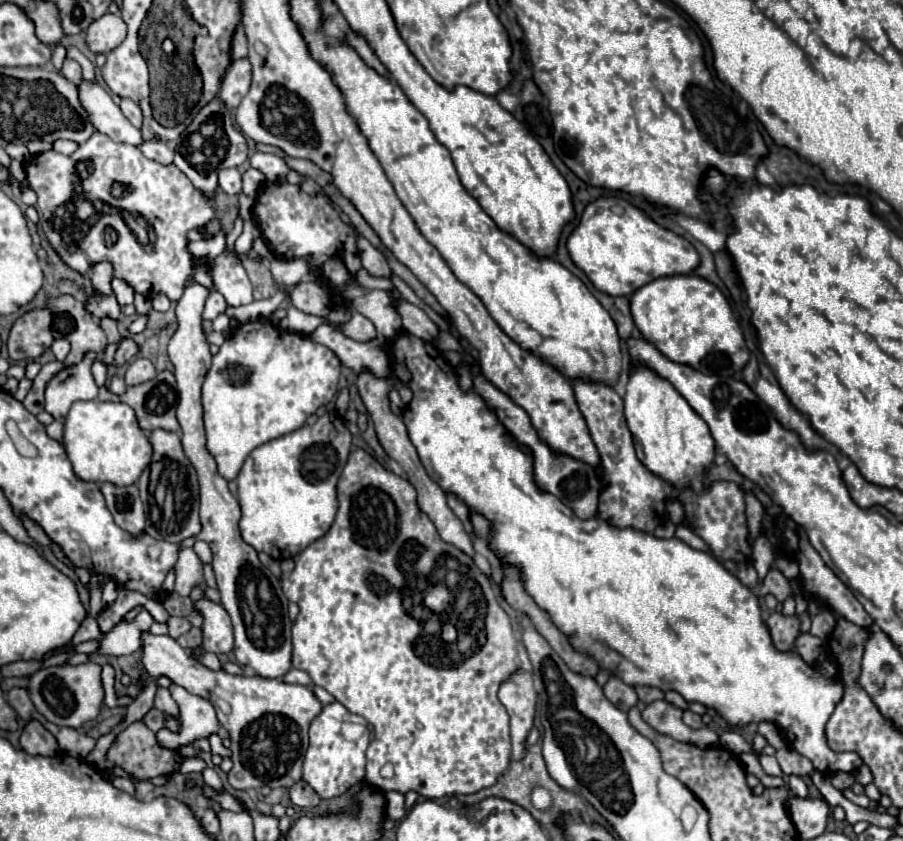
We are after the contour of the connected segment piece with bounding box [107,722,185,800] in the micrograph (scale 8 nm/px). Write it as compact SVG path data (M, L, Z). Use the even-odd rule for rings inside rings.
M133 722L123 732L119 732L117 740L113 742L113 746L107 752L107 760L111 764L117 764L119 768L123 768L131 776L131 780L135 784L137 798L145 800L145 798L151 798L151 794L153 794L153 784L149 780L155 776L161 776L161 774L177 772L185 758L179 754L179 750L161 748L155 740L155 734L143 722Z

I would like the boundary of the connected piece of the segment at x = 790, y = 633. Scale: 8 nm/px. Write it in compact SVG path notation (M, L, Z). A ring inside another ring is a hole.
M775 612L767 618L767 624L771 628L773 644L783 652L791 650L795 638L799 634L799 618L797 616L783 616L783 614Z

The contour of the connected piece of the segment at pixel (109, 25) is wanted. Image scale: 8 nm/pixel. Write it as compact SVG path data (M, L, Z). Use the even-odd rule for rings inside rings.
M103 14L87 28L87 44L95 54L107 54L127 36L127 24L119 14Z

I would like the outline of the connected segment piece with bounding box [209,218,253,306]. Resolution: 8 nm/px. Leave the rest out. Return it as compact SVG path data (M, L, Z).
M237 218L235 228L227 234L227 246L223 250L223 254L219 254L213 264L211 264L211 278L213 278L213 286L217 292L221 292L227 300L229 306L243 306L253 302L253 286L241 266L241 260L237 258L235 252L235 240L241 234L243 228L243 220Z

